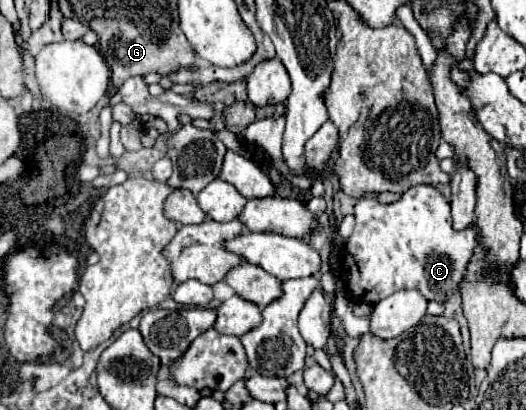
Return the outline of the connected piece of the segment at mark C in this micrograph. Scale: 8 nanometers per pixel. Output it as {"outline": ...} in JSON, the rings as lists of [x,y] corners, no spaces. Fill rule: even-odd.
{"outline":[[[416,185],[408,189],[396,203],[382,205],[374,197],[362,197],[354,207],[356,227],[346,243],[346,281],[348,291],[356,301],[372,303],[390,297],[392,293],[400,289],[418,289],[428,301],[446,301],[450,293],[458,291],[458,283],[464,277],[466,265],[472,257],[472,251],[476,247],[476,229],[470,225],[464,231],[452,229],[452,217],[450,217],[450,203],[440,195],[436,187],[430,185]]]}

